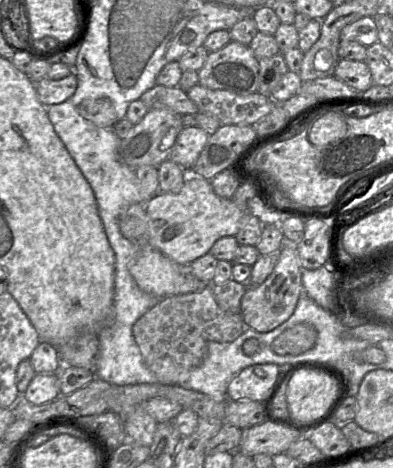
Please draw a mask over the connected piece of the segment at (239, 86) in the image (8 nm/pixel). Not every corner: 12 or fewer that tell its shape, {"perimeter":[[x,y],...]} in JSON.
{"perimeter":[[236,41],[210,52],[199,84],[258,92],[259,60]]}

